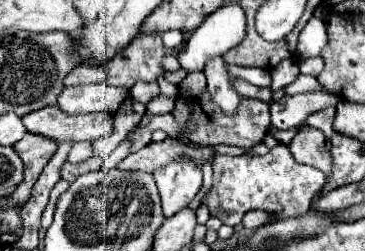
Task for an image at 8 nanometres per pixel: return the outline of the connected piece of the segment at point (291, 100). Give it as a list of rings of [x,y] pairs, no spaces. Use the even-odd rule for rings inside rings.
[[[303,93],[303,95],[285,95],[281,101],[271,103],[271,127],[273,129],[297,129],[305,123],[309,113],[319,111],[327,103],[337,105],[335,95],[327,93]]]

